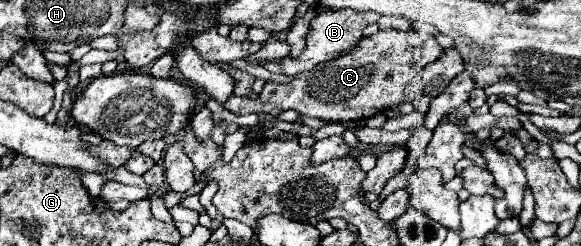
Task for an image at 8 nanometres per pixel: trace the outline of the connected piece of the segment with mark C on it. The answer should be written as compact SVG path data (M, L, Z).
M379 30L377 34L363 38L351 52L315 66L293 78L289 84L267 82L257 100L231 96L225 104L229 112L251 114L267 112L277 116L283 110L297 110L301 116L321 118L325 122L353 122L367 120L379 112L403 104L403 88L415 78L427 64L439 60L443 54L441 46L431 34L409 30Z

